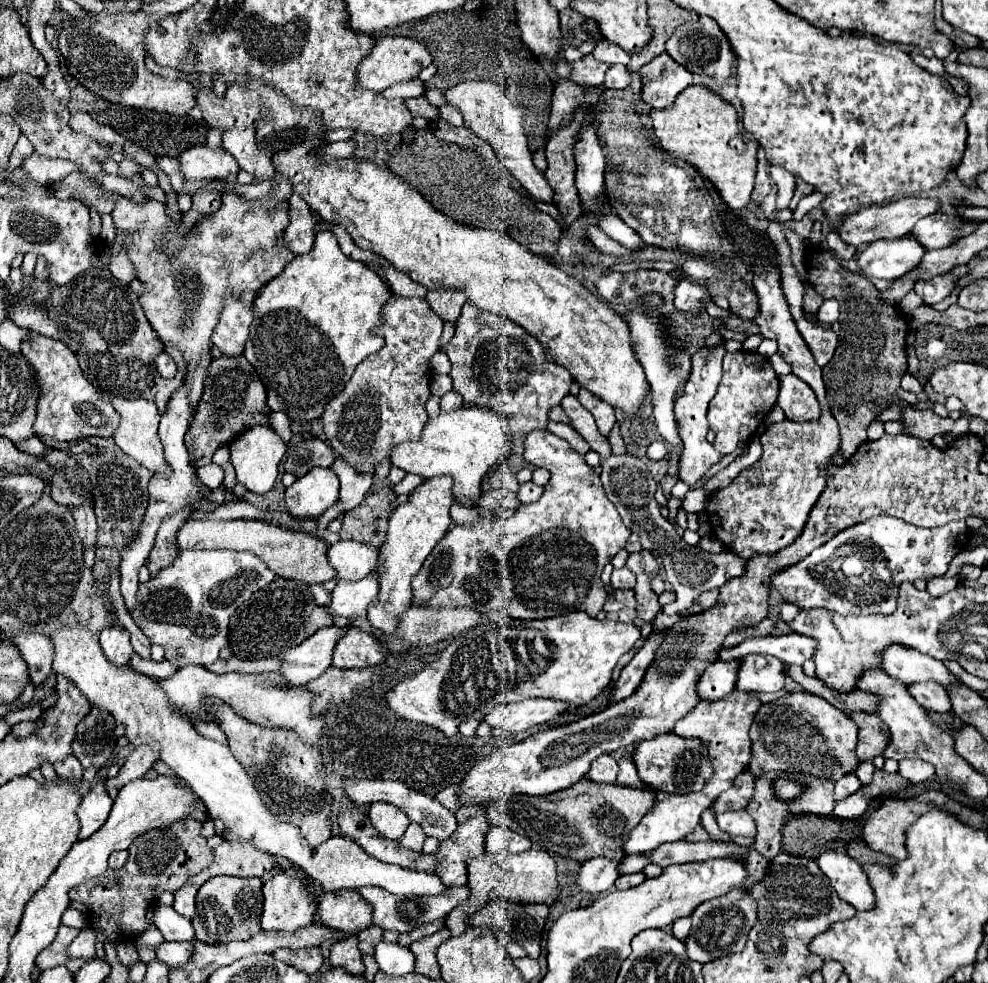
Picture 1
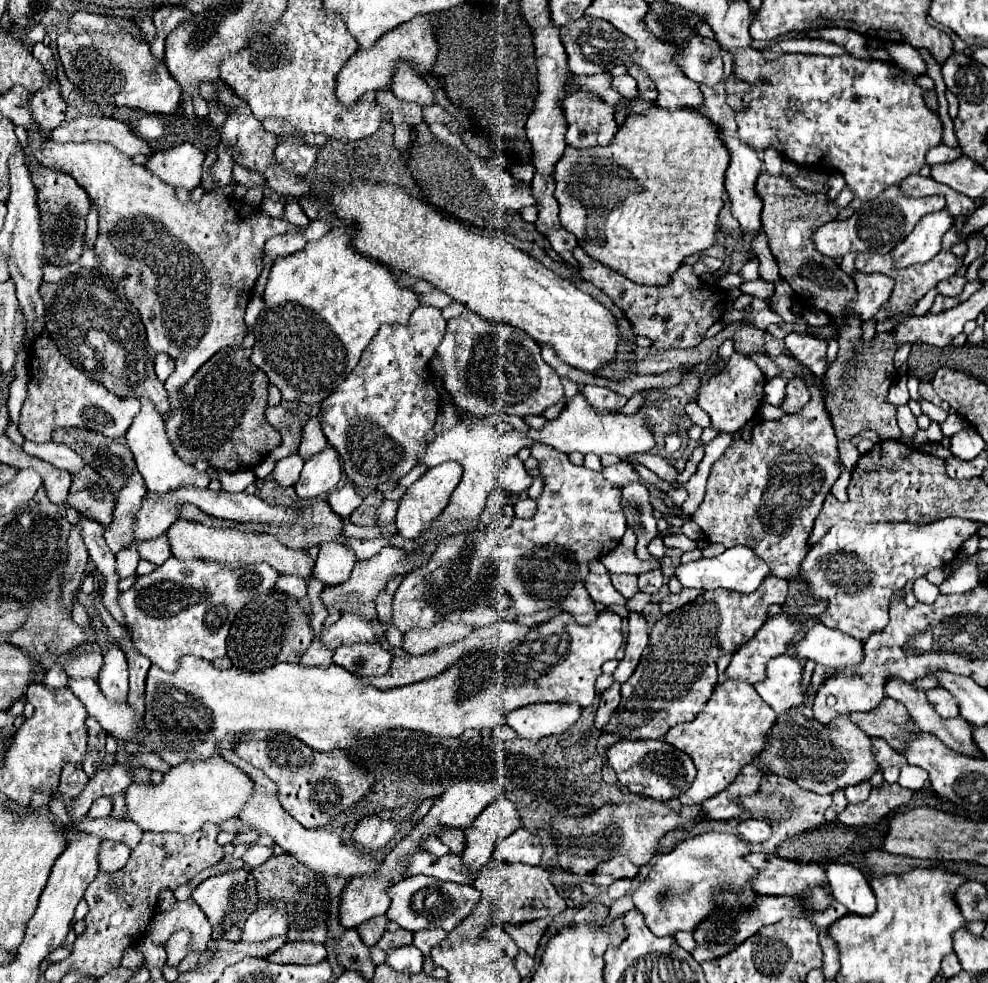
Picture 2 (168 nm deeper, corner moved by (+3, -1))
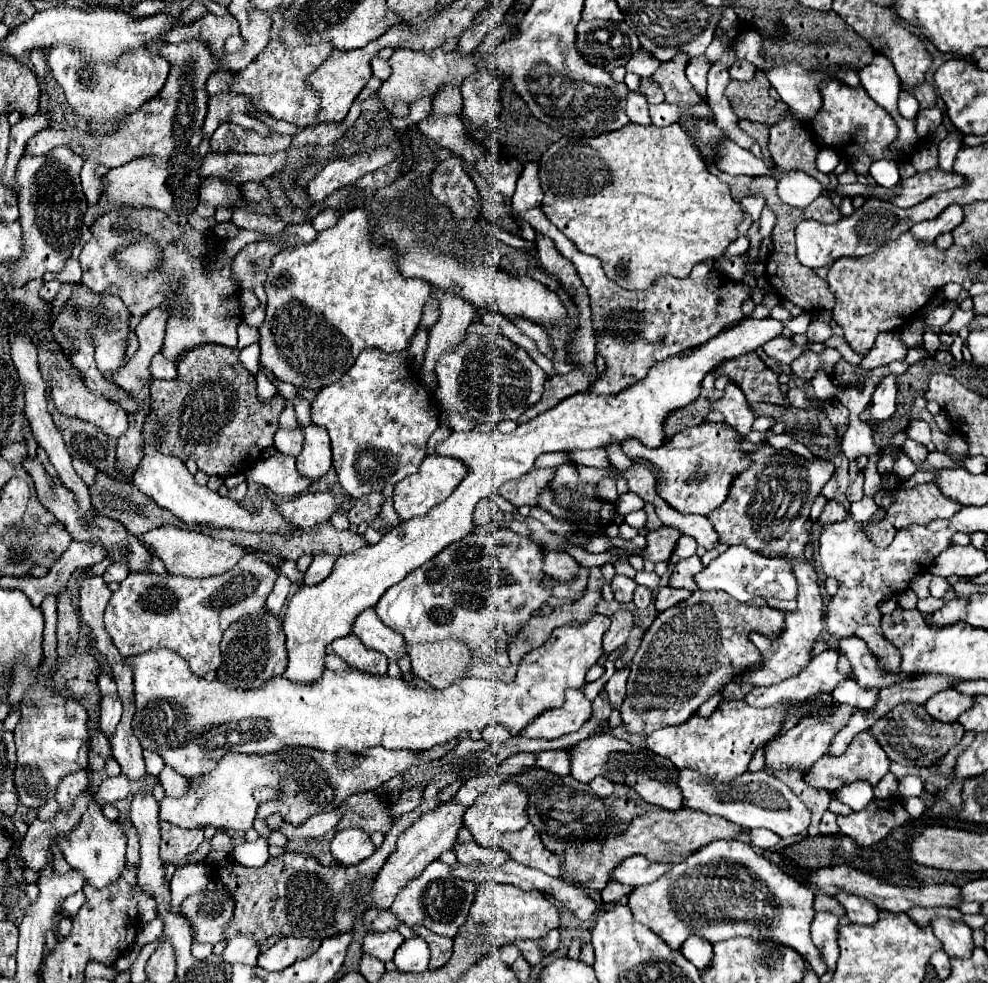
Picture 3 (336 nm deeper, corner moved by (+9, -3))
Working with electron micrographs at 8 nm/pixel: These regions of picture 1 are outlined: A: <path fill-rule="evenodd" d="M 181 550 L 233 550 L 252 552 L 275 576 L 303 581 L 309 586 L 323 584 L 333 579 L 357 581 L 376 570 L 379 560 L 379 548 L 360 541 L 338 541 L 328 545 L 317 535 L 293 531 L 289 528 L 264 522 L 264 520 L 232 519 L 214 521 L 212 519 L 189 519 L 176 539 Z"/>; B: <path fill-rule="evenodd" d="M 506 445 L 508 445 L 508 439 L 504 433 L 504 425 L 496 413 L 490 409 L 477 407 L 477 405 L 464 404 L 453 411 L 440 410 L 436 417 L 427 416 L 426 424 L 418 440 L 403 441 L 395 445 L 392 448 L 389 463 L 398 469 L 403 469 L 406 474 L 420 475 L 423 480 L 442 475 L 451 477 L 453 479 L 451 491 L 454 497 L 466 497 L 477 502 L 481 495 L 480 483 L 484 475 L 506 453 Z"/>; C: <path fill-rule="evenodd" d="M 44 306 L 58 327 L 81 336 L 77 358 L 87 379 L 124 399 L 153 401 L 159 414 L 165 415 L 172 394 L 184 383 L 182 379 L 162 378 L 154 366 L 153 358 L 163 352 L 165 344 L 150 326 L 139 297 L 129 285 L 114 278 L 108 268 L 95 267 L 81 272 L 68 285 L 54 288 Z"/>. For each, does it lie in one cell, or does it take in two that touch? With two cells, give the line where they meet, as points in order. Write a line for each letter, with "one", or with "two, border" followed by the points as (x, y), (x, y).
A: two, border (329, 545), (327, 561), (336, 572), (337, 579)
B: one
C: one

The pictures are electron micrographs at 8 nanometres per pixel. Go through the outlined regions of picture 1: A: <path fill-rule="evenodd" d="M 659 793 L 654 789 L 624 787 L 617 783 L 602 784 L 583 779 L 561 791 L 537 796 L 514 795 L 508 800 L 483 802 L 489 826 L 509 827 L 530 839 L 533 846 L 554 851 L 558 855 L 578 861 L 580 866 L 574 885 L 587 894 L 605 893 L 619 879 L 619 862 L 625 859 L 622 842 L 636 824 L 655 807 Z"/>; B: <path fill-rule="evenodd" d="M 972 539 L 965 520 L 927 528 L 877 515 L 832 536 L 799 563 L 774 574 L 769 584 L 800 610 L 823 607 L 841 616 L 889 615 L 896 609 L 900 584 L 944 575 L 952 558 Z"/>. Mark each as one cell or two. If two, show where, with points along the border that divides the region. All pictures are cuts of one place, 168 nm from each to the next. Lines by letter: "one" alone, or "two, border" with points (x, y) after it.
A: two, border (579, 862), (598, 856), (615, 859), (618, 862)
B: one

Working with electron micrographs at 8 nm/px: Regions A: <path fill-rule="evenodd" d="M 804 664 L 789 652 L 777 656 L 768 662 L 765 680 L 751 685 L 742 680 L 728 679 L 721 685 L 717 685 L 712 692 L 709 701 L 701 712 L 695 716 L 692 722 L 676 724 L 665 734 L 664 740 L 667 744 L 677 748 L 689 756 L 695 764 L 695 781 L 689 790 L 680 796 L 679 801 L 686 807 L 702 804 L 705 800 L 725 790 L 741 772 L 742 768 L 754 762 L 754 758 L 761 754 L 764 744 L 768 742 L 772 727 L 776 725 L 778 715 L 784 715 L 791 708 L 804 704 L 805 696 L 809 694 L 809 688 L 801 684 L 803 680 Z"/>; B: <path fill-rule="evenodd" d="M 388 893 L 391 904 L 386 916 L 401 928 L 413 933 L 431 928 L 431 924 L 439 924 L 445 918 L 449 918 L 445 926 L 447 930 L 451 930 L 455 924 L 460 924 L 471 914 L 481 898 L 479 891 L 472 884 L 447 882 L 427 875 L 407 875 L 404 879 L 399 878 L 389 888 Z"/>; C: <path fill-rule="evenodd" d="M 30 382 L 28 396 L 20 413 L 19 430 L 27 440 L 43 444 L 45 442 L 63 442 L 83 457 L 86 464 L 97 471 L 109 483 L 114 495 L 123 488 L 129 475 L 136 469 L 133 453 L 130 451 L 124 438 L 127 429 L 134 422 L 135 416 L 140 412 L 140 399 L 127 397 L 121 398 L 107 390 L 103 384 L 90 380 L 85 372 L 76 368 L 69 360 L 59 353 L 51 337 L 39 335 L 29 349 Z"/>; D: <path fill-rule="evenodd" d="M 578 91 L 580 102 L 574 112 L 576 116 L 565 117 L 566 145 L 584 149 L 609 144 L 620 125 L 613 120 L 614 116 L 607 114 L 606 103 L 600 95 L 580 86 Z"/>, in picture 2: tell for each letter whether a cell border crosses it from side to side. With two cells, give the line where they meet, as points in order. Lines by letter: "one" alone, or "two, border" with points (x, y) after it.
A: two, border (754, 685), (756, 693), (778, 714)
B: one
C: two, border (123, 437), (121, 435), (107, 436), (85, 427), (59, 426), (52, 433), (52, 439)
D: one

